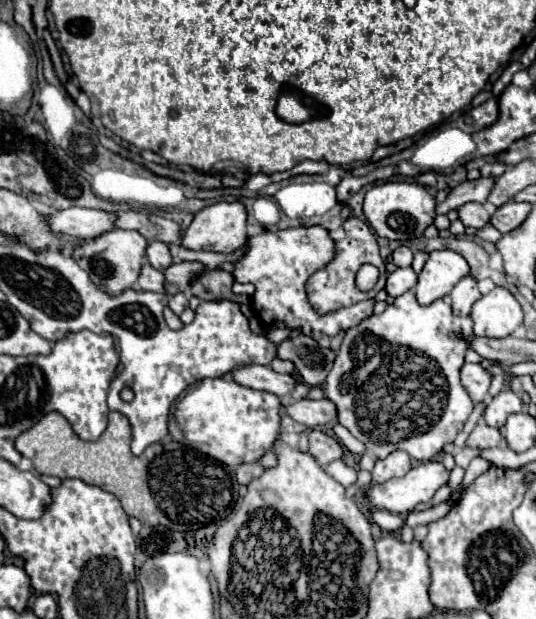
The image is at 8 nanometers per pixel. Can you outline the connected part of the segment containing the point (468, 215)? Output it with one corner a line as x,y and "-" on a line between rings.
464,203
464,207
458,207
458,219
466,225
466,227
474,227
480,229
488,223
490,213
484,209
484,205
480,203

